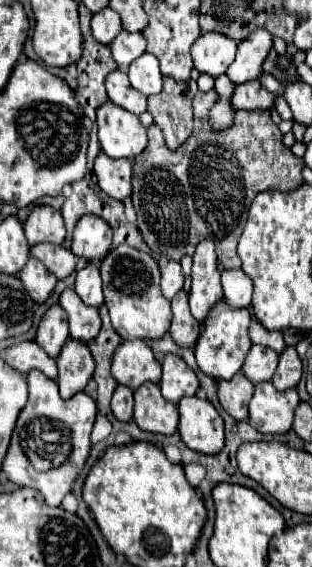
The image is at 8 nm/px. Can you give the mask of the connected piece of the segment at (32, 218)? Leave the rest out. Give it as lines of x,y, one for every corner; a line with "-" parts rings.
40,204
30,212
28,220
24,222
24,232
30,244
40,244
40,242
62,244
66,236
62,214
46,204

